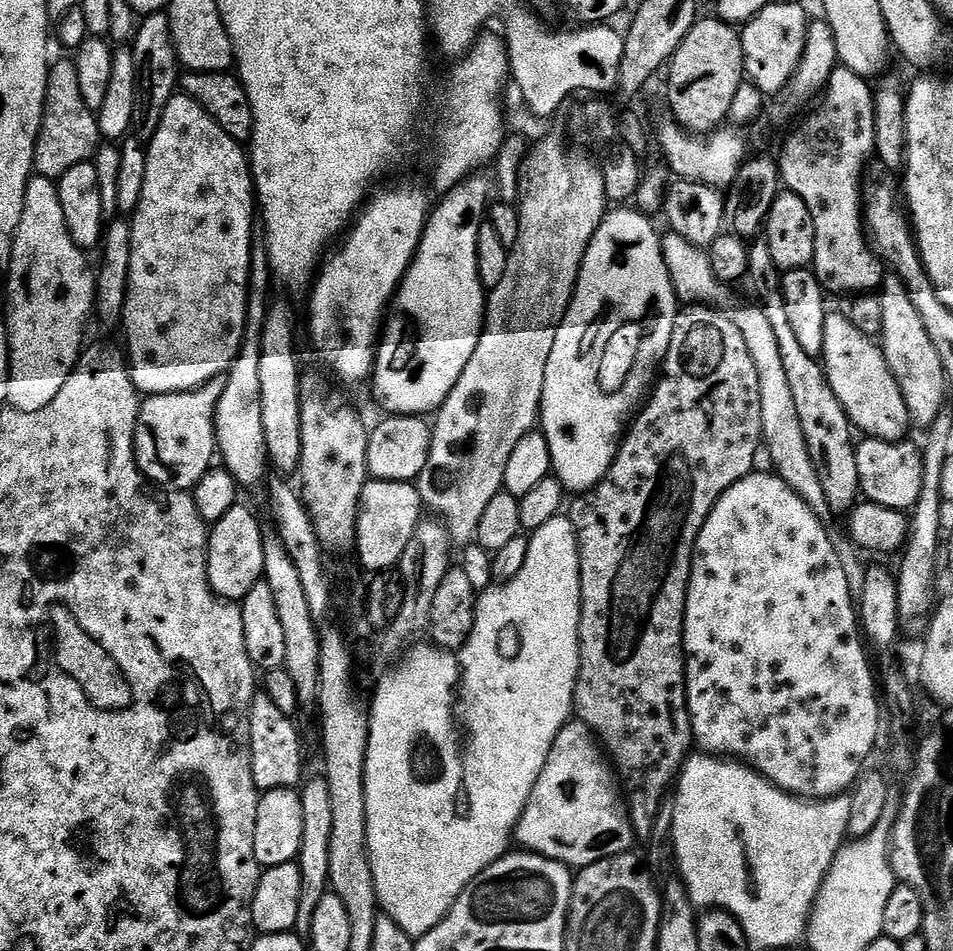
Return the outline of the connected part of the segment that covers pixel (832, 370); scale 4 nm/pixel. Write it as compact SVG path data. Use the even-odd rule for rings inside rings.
M835 310L829 311L824 327L824 355L822 357L824 372L828 376L830 390L838 394L838 402L842 402L853 429L860 431L861 428L865 437L874 440L903 440L909 435L907 432L908 428L910 429L906 398L902 398L902 390L890 370L888 359L884 357L883 347L877 341L875 344L871 339L875 340L845 313L843 316L842 313L835 312Z

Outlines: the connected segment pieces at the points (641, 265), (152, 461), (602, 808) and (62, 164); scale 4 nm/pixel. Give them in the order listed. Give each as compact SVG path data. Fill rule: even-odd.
M620 206L615 210L617 212L609 211L605 215L604 221L598 226L598 230L584 255L572 301L558 326L558 338L554 338L554 350L550 350L550 362L546 362L546 378L544 379L542 398L540 399L538 424L543 431L546 442L550 446L552 472L556 479L564 485L565 489L572 494L588 492L595 484L599 484L610 470L610 466L616 457L616 449L620 447L622 433L625 431L626 425L633 419L634 413L641 407L645 397L649 395L650 389L657 379L658 369L663 365L665 356L668 355L670 338L674 334L674 326L678 315L678 307L676 308L678 297L672 285L670 274L666 270L661 233L659 231L656 233L655 226L651 224L653 221L635 207Z
M227 375L216 376L195 392L148 396L141 403L136 425L136 462L153 485L161 484L164 490L192 490L213 467L218 456L216 407L222 398L222 390L226 390L227 381Z
M569 720L558 738L554 738L554 746L546 758L546 766L542 766L542 774L538 774L538 782L534 782L534 790L516 824L514 840L515 843L520 843L517 845L521 849L557 860L572 870L585 868L611 856L620 856L633 847L632 819L628 816L628 805L622 795L617 773L598 743L596 733L581 720Z
M75 59L60 60L57 64L55 61L48 70L44 117L36 139L35 175L59 182L66 170L89 163L101 147L100 122L97 113L82 98Z

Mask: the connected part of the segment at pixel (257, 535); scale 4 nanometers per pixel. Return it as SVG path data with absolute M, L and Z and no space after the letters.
M238 502L217 522L211 525L208 538L208 580L217 596L240 602L250 594L264 574L261 517L258 518L244 502Z

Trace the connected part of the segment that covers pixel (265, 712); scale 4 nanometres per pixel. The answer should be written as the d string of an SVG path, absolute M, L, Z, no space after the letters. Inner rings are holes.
M257 694L252 700L250 714L250 738L252 739L252 773L256 791L263 794L279 788L296 788L305 779L304 748L300 745L297 721L282 714L267 694Z

